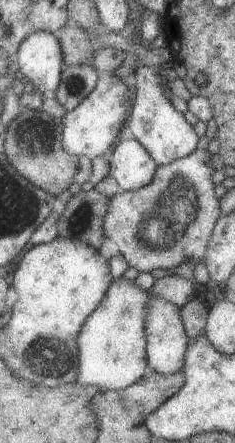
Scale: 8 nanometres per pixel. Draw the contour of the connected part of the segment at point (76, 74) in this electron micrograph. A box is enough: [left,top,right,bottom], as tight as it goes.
[56,66,101,112]

